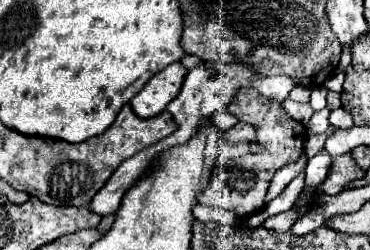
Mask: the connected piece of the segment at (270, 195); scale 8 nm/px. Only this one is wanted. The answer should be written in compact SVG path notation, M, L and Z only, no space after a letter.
M305 152L300 154L300 158L295 163L288 164L278 170L270 183L266 198L264 201L264 208L270 201L280 195L286 186L300 173L304 172L308 162L308 156Z

